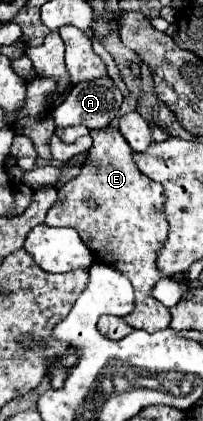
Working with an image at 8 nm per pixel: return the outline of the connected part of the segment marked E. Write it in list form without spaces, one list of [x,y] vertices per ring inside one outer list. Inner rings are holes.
[[[112,126],[102,130],[90,130],[94,146],[90,148],[90,156],[94,162],[84,166],[76,178],[58,190],[56,204],[48,210],[44,224],[52,226],[70,226],[78,230],[80,238],[92,250],[94,258],[100,262],[114,266],[124,276],[130,278],[136,294],[134,312],[124,320],[136,328],[146,330],[150,334],[168,328],[170,312],[158,300],[152,298],[152,288],[160,280],[160,272],[156,268],[156,252],[166,242],[168,226],[166,218],[162,218],[162,202],[164,190],[156,182],[150,182],[132,160],[132,148],[126,138]],[[86,198],[94,198],[98,208],[88,208]]]

